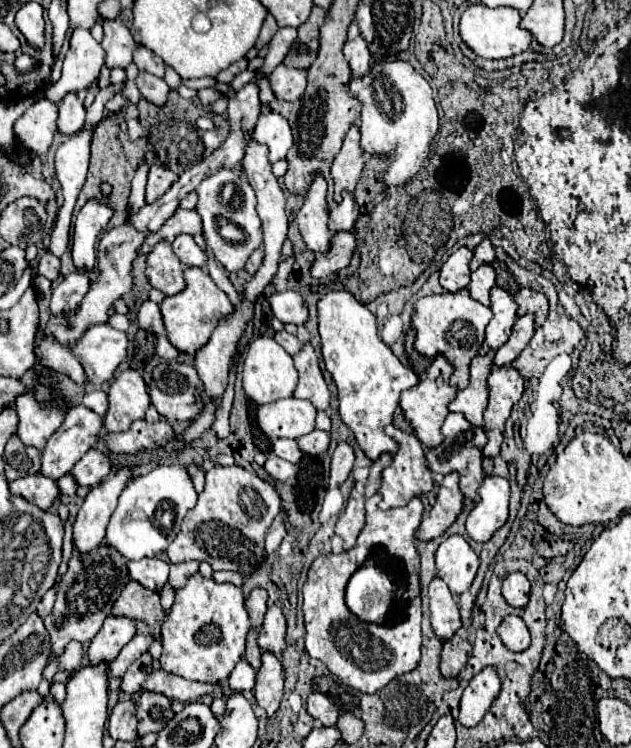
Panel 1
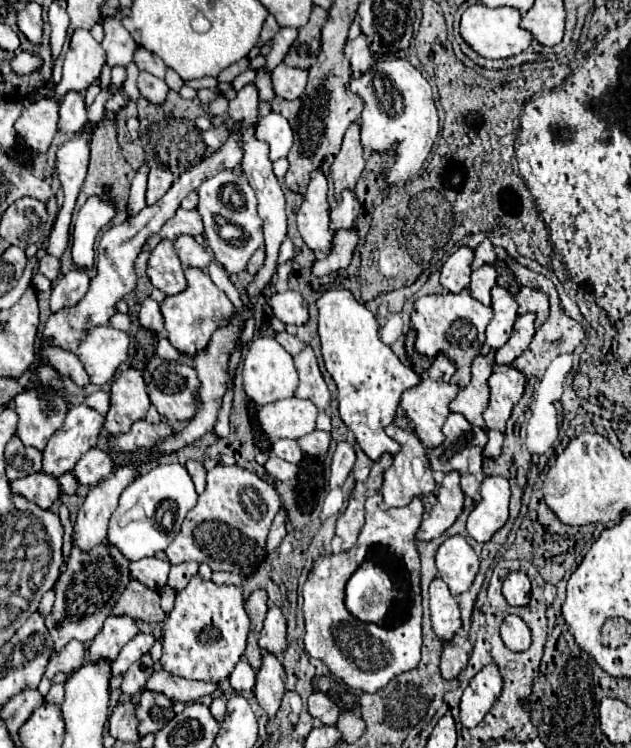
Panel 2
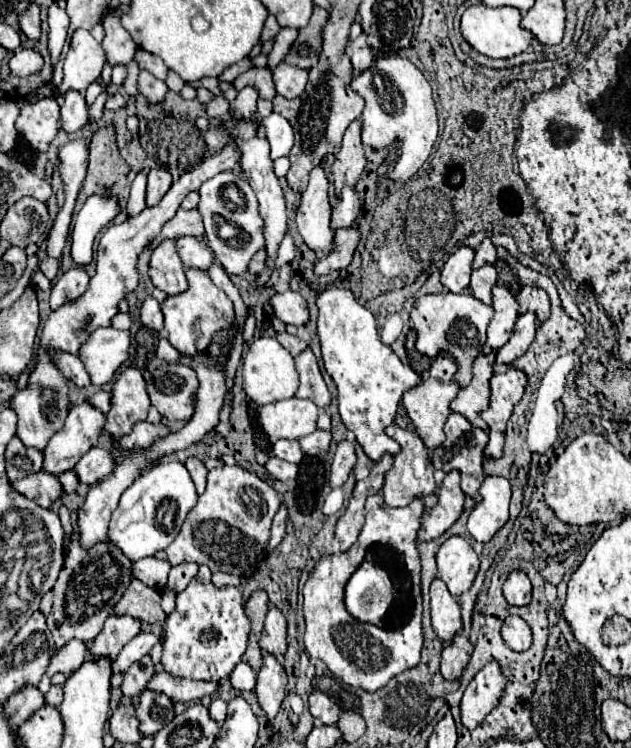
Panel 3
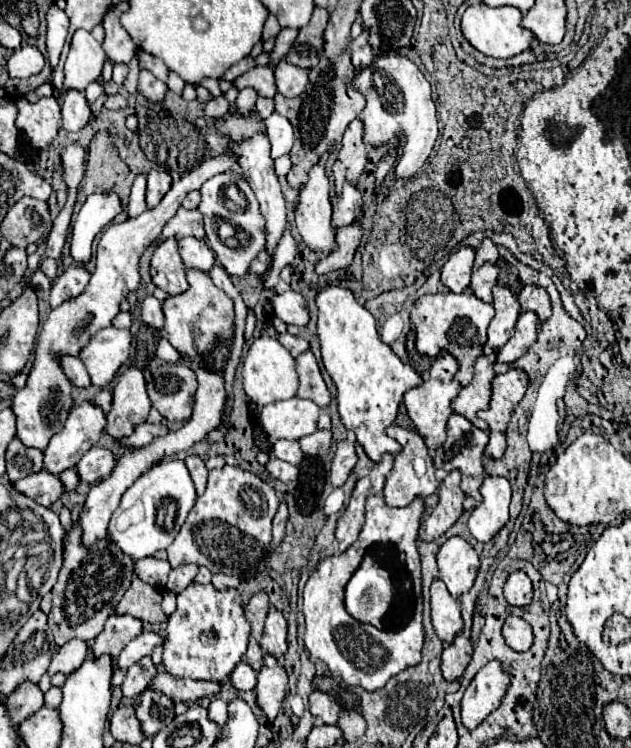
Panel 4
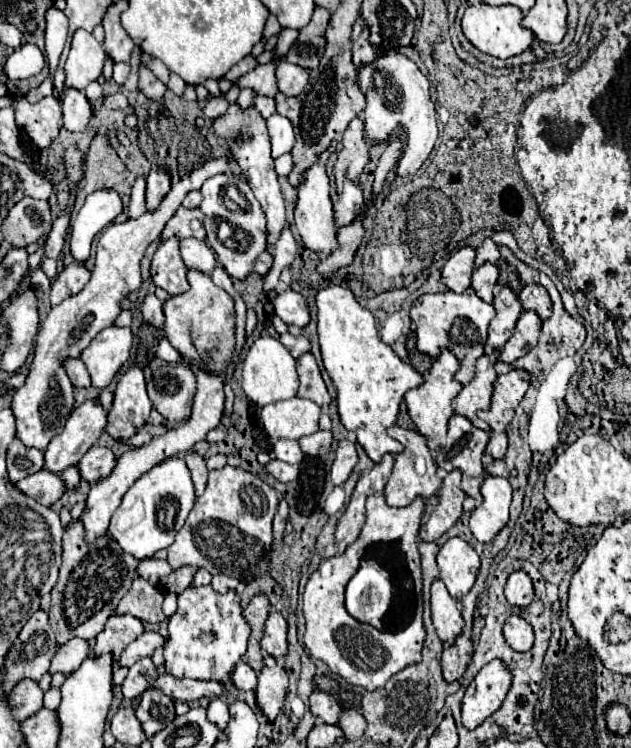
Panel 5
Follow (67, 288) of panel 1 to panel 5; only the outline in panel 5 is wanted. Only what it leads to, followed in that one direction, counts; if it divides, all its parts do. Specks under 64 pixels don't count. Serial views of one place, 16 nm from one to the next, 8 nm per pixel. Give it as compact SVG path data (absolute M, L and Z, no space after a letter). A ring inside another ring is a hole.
M72 262L70 266L66 266L62 274L58 274L58 278L52 282L52 294L50 294L52 306L60 304L68 296L74 296L76 292L82 292L82 288L88 282L88 276L90 272L80 262Z

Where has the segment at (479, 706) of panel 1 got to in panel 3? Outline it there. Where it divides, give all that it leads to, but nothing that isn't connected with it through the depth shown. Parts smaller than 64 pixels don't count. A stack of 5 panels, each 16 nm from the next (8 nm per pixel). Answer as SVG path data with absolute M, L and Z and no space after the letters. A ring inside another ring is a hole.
M496 662L486 664L464 690L460 702L460 722L466 728L476 728L484 716L498 704L506 686L506 678Z

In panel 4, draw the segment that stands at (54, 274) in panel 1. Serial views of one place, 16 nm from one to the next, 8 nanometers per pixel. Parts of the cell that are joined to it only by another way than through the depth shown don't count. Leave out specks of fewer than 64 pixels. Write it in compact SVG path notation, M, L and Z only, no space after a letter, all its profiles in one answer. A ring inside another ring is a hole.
M44 256L42 262L40 262L40 270L42 270L50 280L54 280L54 278L58 276L58 260Z

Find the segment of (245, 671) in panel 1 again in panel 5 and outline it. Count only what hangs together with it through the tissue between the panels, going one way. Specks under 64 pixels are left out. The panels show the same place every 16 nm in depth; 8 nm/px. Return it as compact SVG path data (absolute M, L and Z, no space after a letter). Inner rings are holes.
M238 662L234 672L232 672L232 684L238 690L254 690L258 680L256 680L256 672L246 664L246 662Z

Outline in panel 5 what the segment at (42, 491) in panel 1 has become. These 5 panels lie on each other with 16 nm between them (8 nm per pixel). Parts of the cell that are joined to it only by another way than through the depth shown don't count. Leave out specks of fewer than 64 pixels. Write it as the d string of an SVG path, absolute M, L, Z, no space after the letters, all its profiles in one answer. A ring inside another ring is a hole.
M40 470L36 474L30 474L24 480L18 480L14 486L44 506L52 506L66 492L62 478L54 472L48 472L48 470Z

